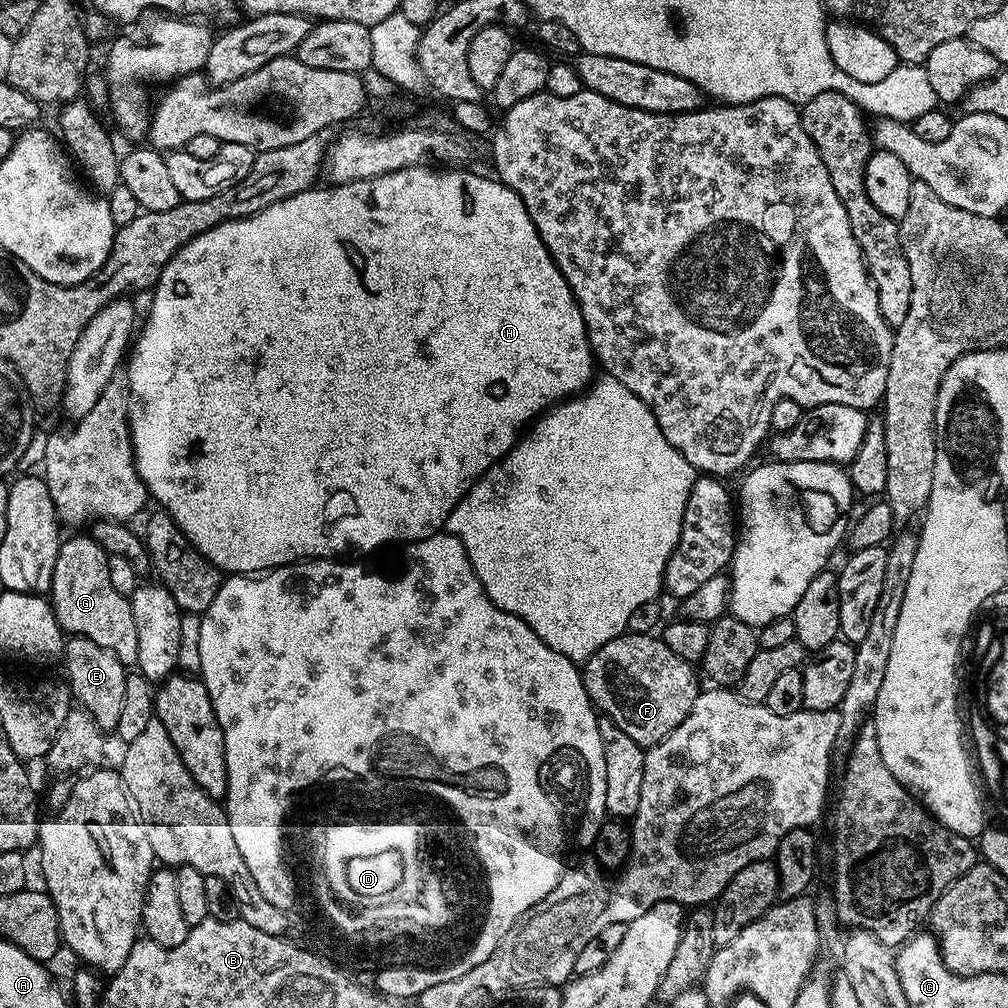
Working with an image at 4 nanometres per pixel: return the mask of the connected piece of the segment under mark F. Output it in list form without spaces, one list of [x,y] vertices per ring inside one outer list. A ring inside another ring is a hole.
[[[627,631],[606,642],[602,650],[582,664],[586,694],[593,705],[645,750],[662,742],[690,714],[690,706],[694,706],[702,691],[695,671],[689,661],[678,658],[666,646],[664,639],[647,632]]]

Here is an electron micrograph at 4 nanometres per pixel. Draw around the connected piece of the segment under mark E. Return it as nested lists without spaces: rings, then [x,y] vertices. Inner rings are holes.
[[[68,636],[64,642],[62,665],[68,671],[66,683],[72,689],[75,703],[90,714],[90,718],[105,734],[115,733],[122,711],[122,697],[126,690],[126,665],[110,650],[90,642],[90,638]]]

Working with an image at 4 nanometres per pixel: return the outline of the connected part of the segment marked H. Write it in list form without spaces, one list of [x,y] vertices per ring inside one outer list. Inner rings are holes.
[[[423,163],[394,170],[378,178],[366,178],[349,184],[332,184],[327,186],[328,188],[313,186],[290,198],[282,198],[282,202],[274,202],[274,206],[266,206],[266,210],[258,214],[240,216],[237,220],[227,220],[206,230],[199,238],[186,242],[186,246],[179,248],[170,258],[170,262],[166,262],[162,274],[156,279],[150,292],[152,313],[145,320],[143,317],[144,336],[140,334],[135,337],[134,351],[126,360],[126,370],[128,366],[126,392],[130,397],[128,425],[132,431],[132,453],[136,459],[138,474],[148,487],[149,497],[160,503],[157,505],[168,512],[170,518],[174,518],[182,534],[186,534],[189,542],[215,568],[219,568],[221,573],[263,574],[274,568],[285,568],[288,564],[328,558],[333,554],[340,554],[336,552],[346,551],[347,548],[353,548],[356,552],[376,552],[387,544],[404,546],[409,541],[424,540],[428,536],[435,535],[447,525],[448,515],[452,513],[465,491],[471,488],[473,482],[483,472],[494,467],[514,447],[525,425],[535,421],[549,408],[585,391],[593,383],[594,357],[582,318],[582,310],[566,278],[560,273],[554,258],[546,250],[522,198],[518,198],[514,190],[501,184],[499,179],[487,180],[476,172],[463,172],[464,170],[460,166],[429,166]]]

